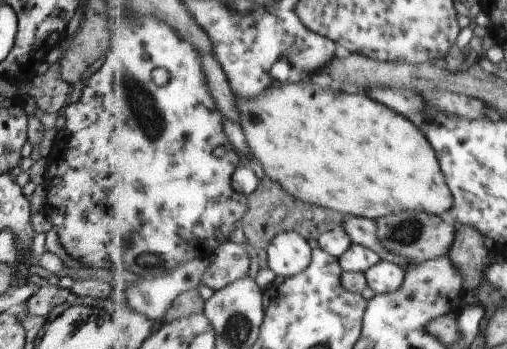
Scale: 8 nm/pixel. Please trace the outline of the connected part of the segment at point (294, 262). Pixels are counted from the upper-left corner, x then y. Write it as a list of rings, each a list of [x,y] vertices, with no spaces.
[[[281,232],[268,246],[267,264],[276,275],[288,279],[313,265],[313,250],[308,239],[296,232]]]

